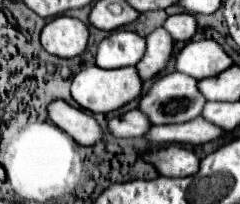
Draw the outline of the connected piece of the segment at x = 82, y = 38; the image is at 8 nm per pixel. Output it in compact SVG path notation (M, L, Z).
M58 16L42 28L40 42L44 50L54 56L74 58L82 54L88 44L88 26L76 18Z

